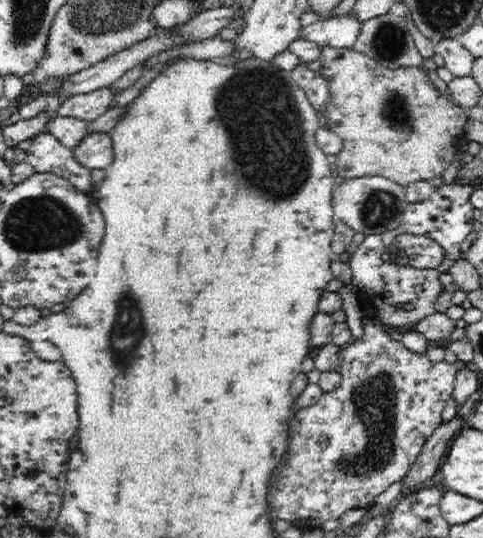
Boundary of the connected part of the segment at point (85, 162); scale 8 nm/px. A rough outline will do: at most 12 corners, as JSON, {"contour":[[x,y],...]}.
{"contour":[[93,131],[74,150],[88,171],[114,161],[109,131]]}

